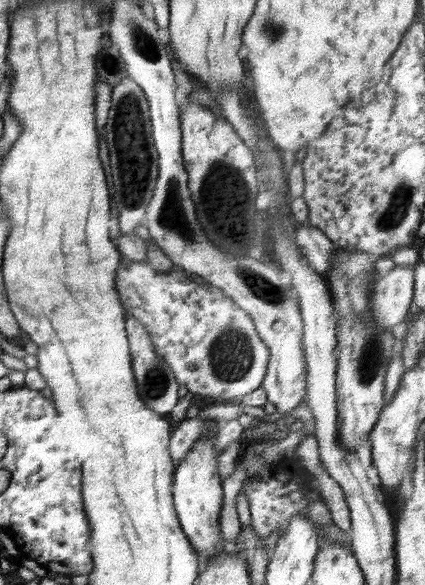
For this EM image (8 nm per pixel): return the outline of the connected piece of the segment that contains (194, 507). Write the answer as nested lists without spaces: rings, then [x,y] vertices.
[[[213,428],[203,434],[191,451],[178,462],[177,474],[174,476],[173,492],[174,504],[177,506],[178,516],[181,518],[181,528],[186,537],[197,549],[198,555],[208,561],[214,558],[216,546],[220,544],[222,512],[222,478],[218,476],[218,452],[212,448],[212,436],[218,430]]]

